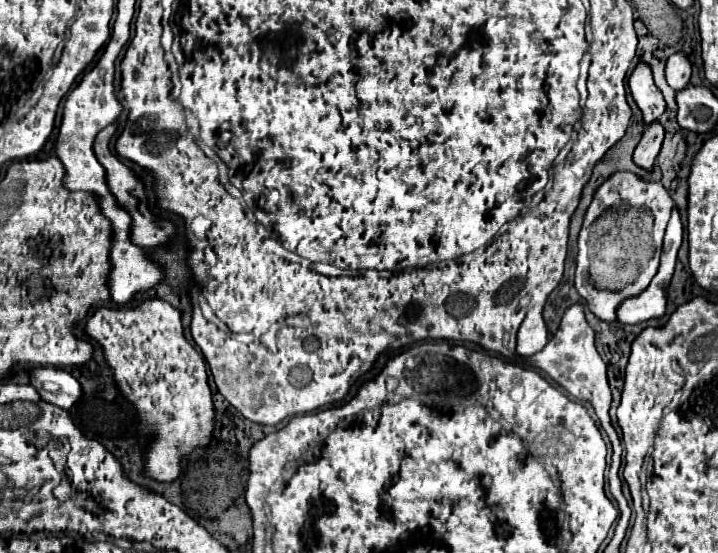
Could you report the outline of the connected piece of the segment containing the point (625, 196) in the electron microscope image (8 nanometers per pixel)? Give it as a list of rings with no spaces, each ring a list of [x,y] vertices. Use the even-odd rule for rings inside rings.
[[[614,172],[594,192],[577,239],[574,287],[600,320],[614,322],[618,304],[624,298],[642,292],[658,272],[662,238],[672,208],[674,200],[662,182],[642,180],[634,172]],[[614,204],[650,208],[650,216],[654,216],[654,220],[650,220],[650,232],[642,236],[642,224],[638,224],[634,216],[622,216],[622,212],[614,212],[614,216],[610,216],[610,208],[614,208]]]

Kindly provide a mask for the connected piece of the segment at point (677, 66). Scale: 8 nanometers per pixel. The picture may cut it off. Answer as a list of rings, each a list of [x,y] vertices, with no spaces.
[[[672,54],[668,58],[668,64],[666,64],[666,80],[668,80],[668,86],[674,88],[676,92],[684,90],[690,82],[690,62],[684,54]]]

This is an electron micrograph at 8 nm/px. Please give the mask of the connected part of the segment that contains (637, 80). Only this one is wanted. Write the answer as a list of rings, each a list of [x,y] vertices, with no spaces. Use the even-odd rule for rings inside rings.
[[[640,62],[634,68],[634,72],[630,74],[628,86],[630,86],[634,102],[638,104],[638,108],[644,114],[644,122],[650,124],[654,120],[658,120],[662,116],[666,104],[664,104],[662,92],[658,92],[658,88],[652,80],[652,68],[648,64]]]

